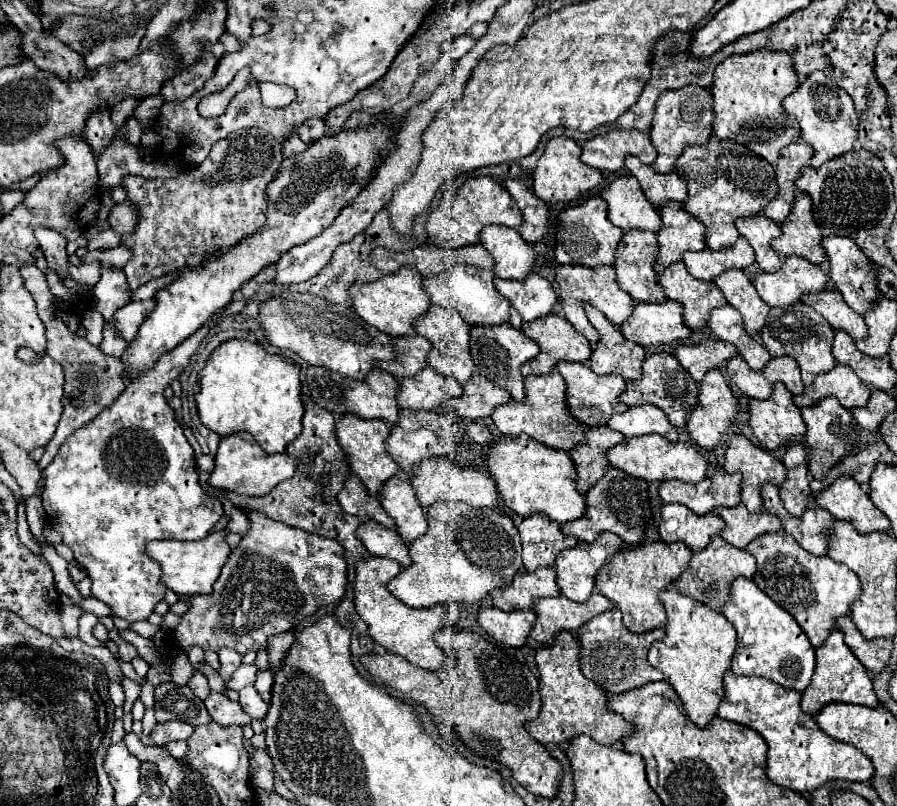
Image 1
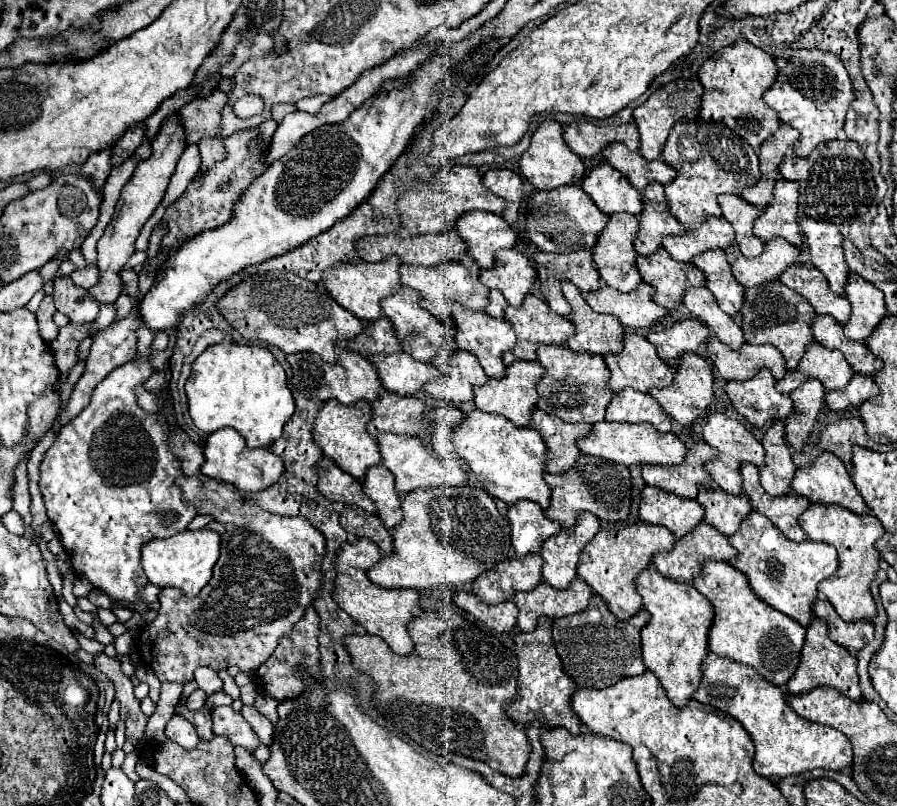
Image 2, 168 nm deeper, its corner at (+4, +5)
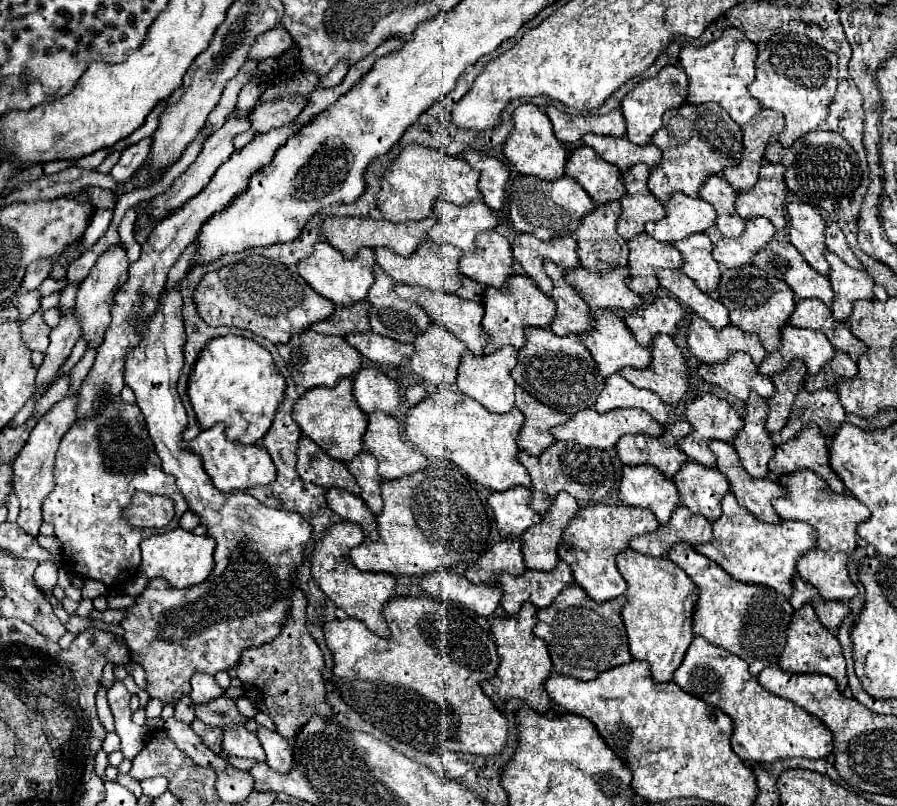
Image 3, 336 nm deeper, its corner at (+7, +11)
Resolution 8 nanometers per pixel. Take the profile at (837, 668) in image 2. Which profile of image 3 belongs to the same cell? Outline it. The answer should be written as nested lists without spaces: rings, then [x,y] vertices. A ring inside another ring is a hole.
[[[804,604],[804,608],[796,610],[788,628],[788,640],[786,640],[786,648],[780,656],[780,668],[788,670],[788,672],[820,672],[826,674],[830,678],[836,680],[838,690],[844,692],[848,686],[846,680],[846,664],[844,664],[844,656],[842,656],[842,648],[836,640],[834,634],[830,634],[818,620],[814,608],[810,604]]]

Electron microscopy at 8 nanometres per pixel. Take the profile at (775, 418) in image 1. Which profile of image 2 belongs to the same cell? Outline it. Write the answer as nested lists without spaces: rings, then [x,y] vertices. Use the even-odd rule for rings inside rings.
[[[759,370],[747,382],[727,382],[725,390],[735,410],[743,414],[751,426],[765,428],[775,420],[787,420],[795,414],[789,396],[779,394],[775,378],[769,370]]]

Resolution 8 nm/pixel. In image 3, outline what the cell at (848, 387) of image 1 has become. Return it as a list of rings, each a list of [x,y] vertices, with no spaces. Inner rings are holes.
[[[784,324],[780,328],[780,348],[774,352],[768,352],[758,366],[758,372],[764,376],[772,376],[776,372],[782,372],[790,360],[800,358],[804,360],[810,374],[818,374],[818,370],[832,360],[834,348],[828,338],[824,338],[816,330],[802,330],[792,324]]]

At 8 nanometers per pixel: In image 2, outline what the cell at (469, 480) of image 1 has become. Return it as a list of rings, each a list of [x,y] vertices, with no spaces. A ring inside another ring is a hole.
[[[383,434],[377,438],[383,464],[395,476],[395,488],[401,496],[413,492],[415,488],[439,488],[439,486],[469,486],[467,470],[459,458],[435,458],[419,438],[407,438],[399,434]]]

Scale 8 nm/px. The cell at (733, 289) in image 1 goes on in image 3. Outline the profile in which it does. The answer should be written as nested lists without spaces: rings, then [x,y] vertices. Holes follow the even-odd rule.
[[[694,234],[684,240],[672,242],[672,246],[682,254],[680,272],[684,272],[694,284],[710,294],[718,288],[720,266],[712,260],[712,242],[706,234]]]

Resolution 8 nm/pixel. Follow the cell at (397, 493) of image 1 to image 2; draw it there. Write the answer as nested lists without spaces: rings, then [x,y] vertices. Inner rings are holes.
[[[381,464],[373,466],[365,480],[363,480],[363,490],[365,494],[375,502],[379,510],[379,518],[383,524],[393,530],[401,520],[403,520],[403,510],[401,510],[401,498],[395,492],[395,478],[393,474]]]

